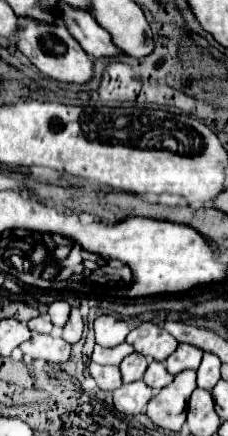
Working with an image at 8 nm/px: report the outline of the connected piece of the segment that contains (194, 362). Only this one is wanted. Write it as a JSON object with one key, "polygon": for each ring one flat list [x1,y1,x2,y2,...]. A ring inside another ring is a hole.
{"polygon":[[181,343,177,347,177,351,171,357,167,357,165,367,167,367,169,373,177,375,177,373,181,373,185,369,199,369,201,359,203,359,203,351,201,349,197,349,193,345,187,345,187,343]]}

